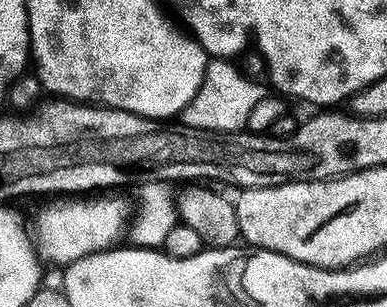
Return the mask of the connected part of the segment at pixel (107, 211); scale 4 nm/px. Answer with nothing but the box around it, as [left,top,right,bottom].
[33,197,132,264]

